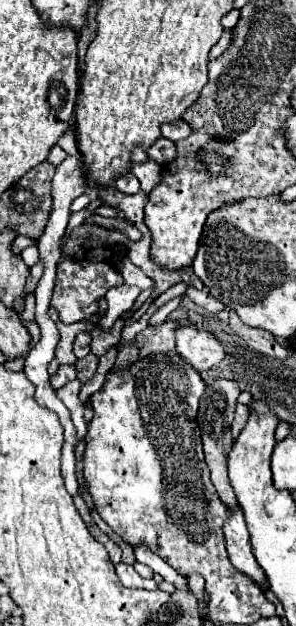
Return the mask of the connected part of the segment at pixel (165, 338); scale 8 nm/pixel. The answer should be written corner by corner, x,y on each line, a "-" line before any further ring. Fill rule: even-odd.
163,322
157,328
147,326
141,334
137,334
135,342
141,346
143,356
169,354
169,350
175,350
175,344
173,344
173,330
175,328
177,328
175,322

